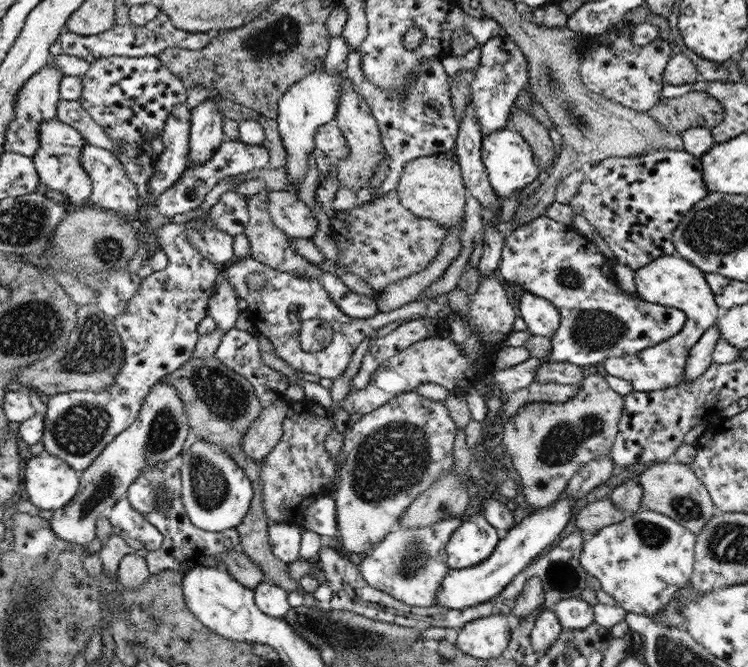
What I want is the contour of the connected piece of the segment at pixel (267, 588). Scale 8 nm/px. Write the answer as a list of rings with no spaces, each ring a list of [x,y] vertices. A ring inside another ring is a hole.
[[[264,580],[253,588],[255,592],[255,604],[260,610],[275,618],[284,618],[291,607],[288,603],[288,592],[280,588],[280,585]]]

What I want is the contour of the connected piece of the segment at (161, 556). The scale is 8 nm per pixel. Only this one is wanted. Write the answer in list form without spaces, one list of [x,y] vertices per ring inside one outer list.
[[[157,462],[154,469],[145,471],[127,492],[126,499],[132,508],[138,510],[163,534],[163,544],[156,551],[144,554],[149,573],[160,573],[166,569],[187,573],[194,566],[200,565],[206,557],[216,557],[232,548],[240,548],[239,533],[235,528],[224,532],[207,532],[193,526],[181,495],[181,476],[166,462]]]

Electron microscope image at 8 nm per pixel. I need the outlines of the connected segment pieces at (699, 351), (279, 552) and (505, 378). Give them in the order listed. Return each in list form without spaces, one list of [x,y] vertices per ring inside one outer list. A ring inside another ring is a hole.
[[[718,322],[712,324],[704,334],[700,337],[700,340],[690,349],[686,361],[686,368],[684,369],[684,379],[681,384],[686,382],[694,382],[696,378],[700,378],[703,372],[707,372],[708,366],[712,364],[712,351],[716,341],[720,339],[720,328],[718,328]]]
[[[299,523],[270,524],[268,543],[272,553],[286,564],[300,558],[302,555],[302,552],[300,552],[301,533]]]
[[[531,356],[526,362],[522,362],[516,366],[495,370],[493,373],[494,380],[496,380],[498,388],[500,388],[506,398],[512,392],[516,392],[516,390],[526,388],[526,386],[532,384],[536,369],[544,362],[540,358]]]

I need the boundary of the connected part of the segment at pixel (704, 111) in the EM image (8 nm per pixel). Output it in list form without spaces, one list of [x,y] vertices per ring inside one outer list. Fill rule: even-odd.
[[[690,89],[682,97],[662,97],[646,112],[655,118],[661,128],[666,128],[671,134],[681,135],[690,128],[714,129],[722,123],[724,107],[708,93]]]

